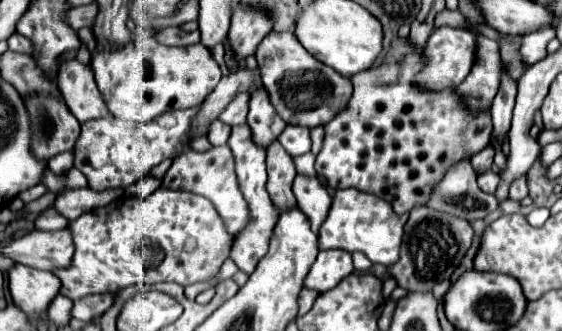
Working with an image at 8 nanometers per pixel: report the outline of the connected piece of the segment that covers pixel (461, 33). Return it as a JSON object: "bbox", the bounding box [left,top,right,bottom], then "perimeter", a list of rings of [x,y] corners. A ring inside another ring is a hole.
{"bbox":[416,27,476,91],"perimeter":[[[440,27],[434,29],[426,41],[424,55],[428,59],[424,71],[416,77],[418,87],[426,87],[430,91],[442,91],[446,87],[458,87],[466,75],[470,73],[476,57],[476,33],[462,27]]]}

